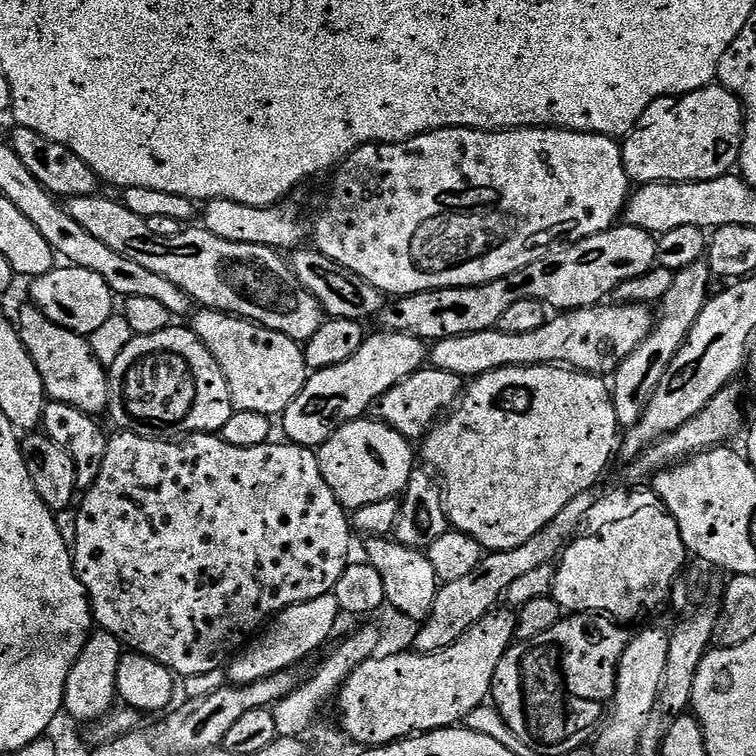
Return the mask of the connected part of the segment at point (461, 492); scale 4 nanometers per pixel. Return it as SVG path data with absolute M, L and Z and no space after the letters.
M537 366L535 368L500 368L497 372L487 372L475 377L467 385L458 403L424 437L423 463L438 473L442 481L442 499L448 509L448 522L455 531L464 532L480 543L481 549L488 552L505 552L524 545L534 534L541 532L549 522L565 508L578 494L593 491L600 475L612 460L612 451L617 451L618 425L616 423L616 404L612 400L612 390L604 376L593 376L590 372L573 370L567 366Z

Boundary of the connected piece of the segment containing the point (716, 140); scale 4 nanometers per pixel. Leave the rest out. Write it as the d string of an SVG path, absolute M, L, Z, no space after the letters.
M713 82L708 85L706 88L699 88L698 90L694 90L693 92L688 92L684 96L673 99L669 102L667 99L656 100L654 103L649 106L647 112L645 112L644 117L640 120L640 123L636 125L635 128L632 129L631 132L628 133L627 136L623 137L622 147L624 150L624 169L626 170L626 174L628 175L629 181L635 182L637 185L641 184L692 184L695 180L713 180L714 178L718 178L719 176L729 175L737 167L738 161L740 159L740 147L742 146L742 142L744 141L744 107L740 105L740 99L737 98L733 94L733 92L729 89L720 87L719 83Z

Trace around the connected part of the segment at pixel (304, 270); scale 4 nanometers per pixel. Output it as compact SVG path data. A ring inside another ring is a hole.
M300 246L291 253L290 263L292 273L298 278L298 282L324 307L329 317L338 319L352 319L368 322L368 319L379 317L380 311L386 303L385 293L379 292L366 278L358 278L354 270L346 270L338 262L326 258L326 254L317 252L315 247ZM293 255L293 256L292 256Z

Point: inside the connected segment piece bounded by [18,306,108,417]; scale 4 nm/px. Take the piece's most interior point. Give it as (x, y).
(70, 371)

